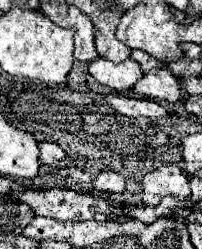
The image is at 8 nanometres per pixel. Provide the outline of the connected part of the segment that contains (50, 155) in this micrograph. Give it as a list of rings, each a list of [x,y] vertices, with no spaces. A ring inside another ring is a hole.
[[[40,143],[40,163],[54,165],[62,159],[62,149],[54,143]]]

